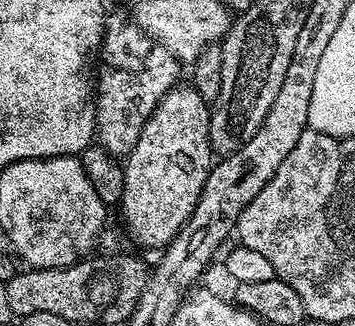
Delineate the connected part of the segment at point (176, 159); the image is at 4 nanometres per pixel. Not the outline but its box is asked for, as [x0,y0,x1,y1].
[120,84,212,252]

